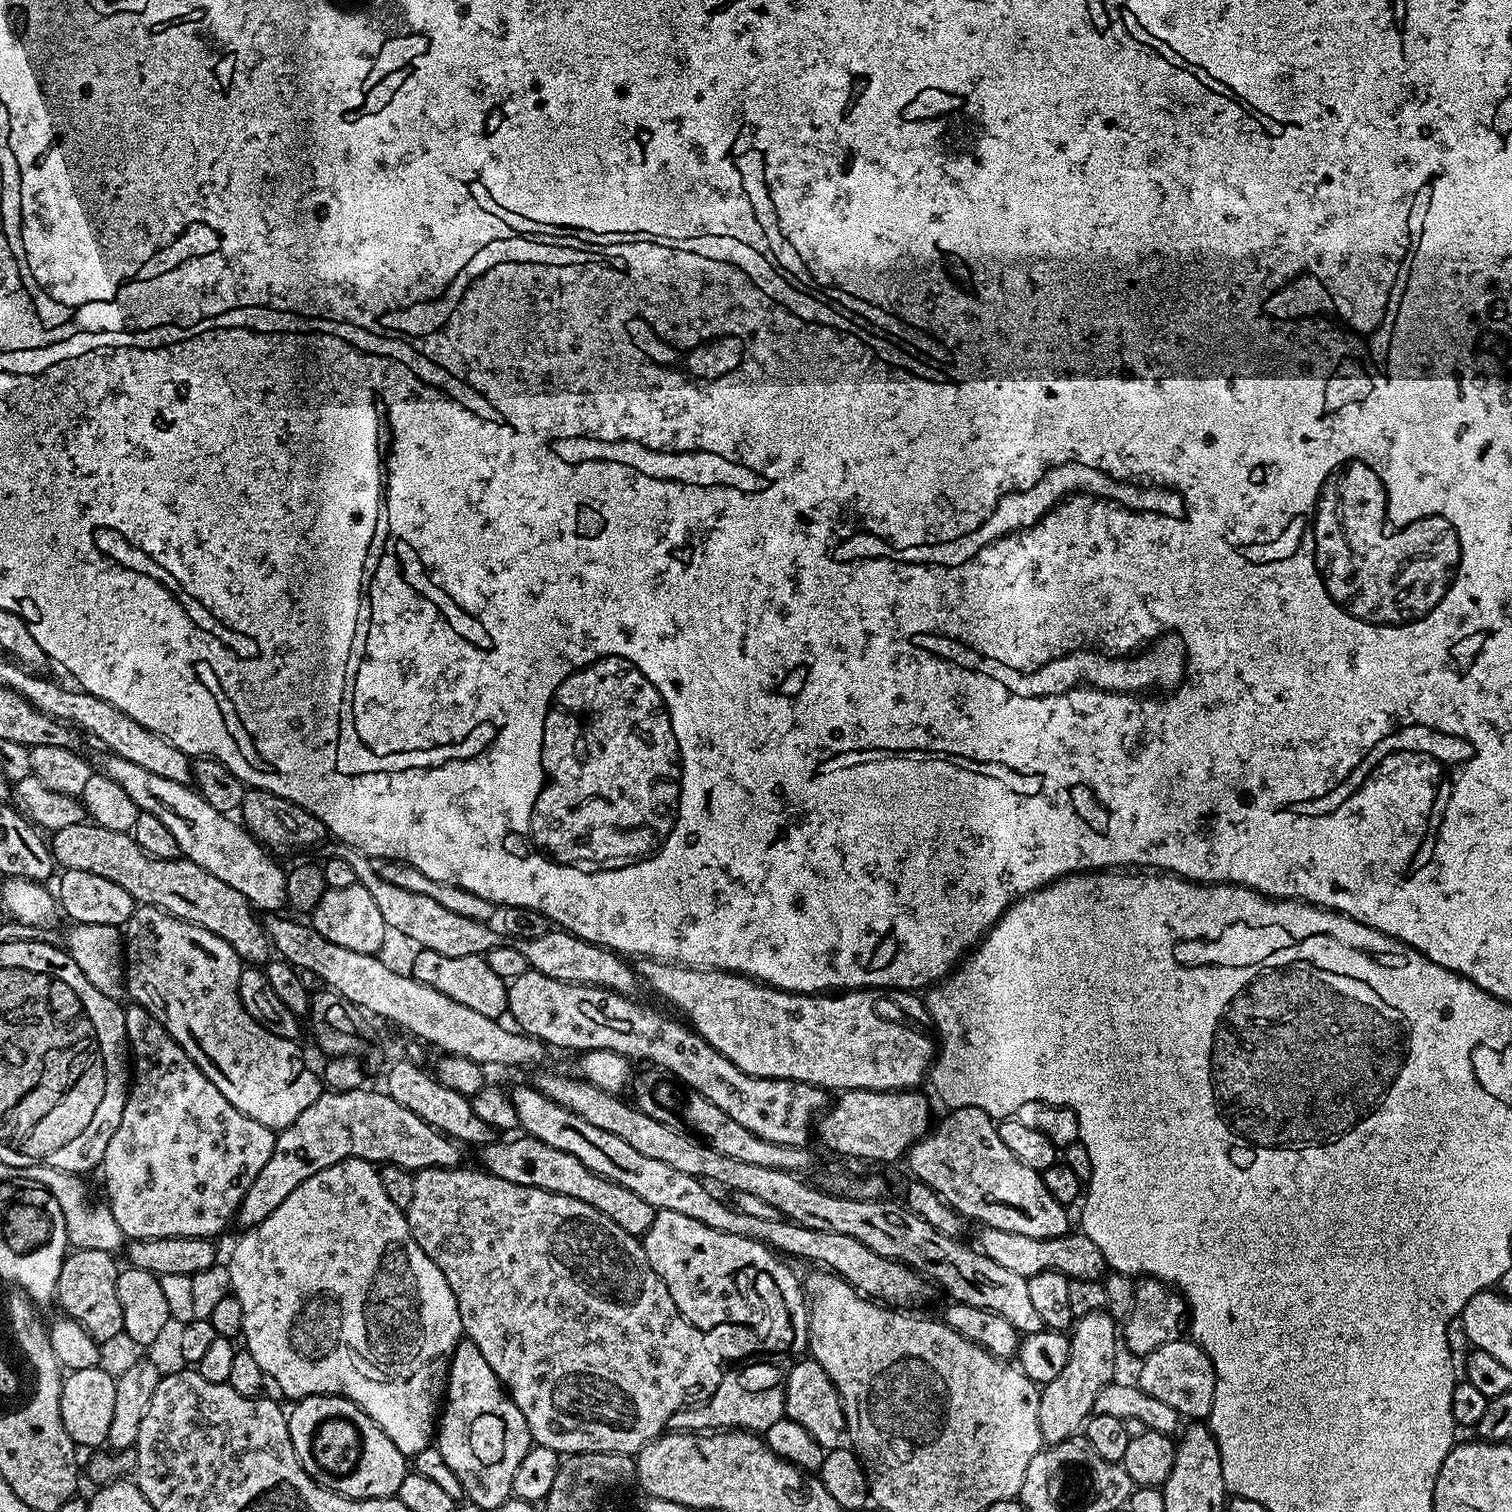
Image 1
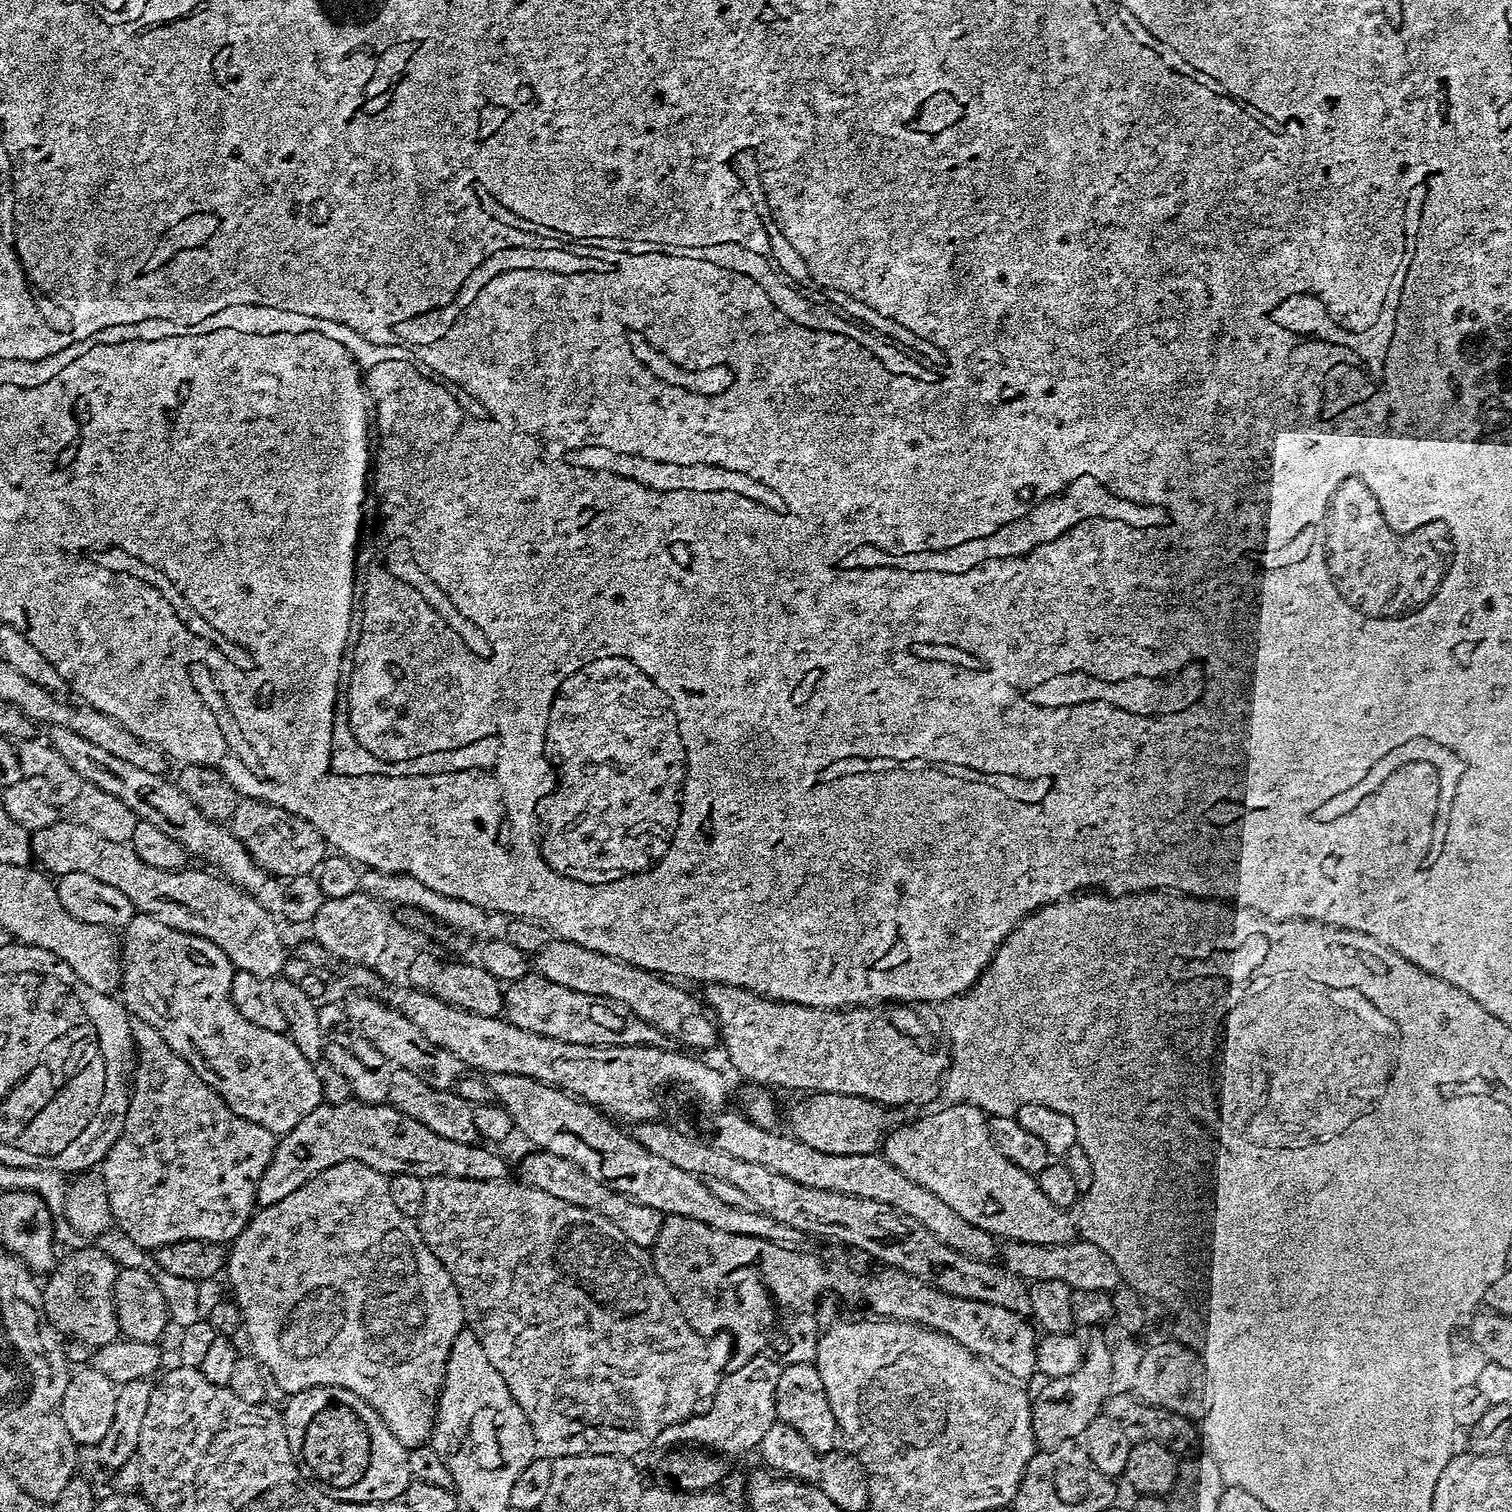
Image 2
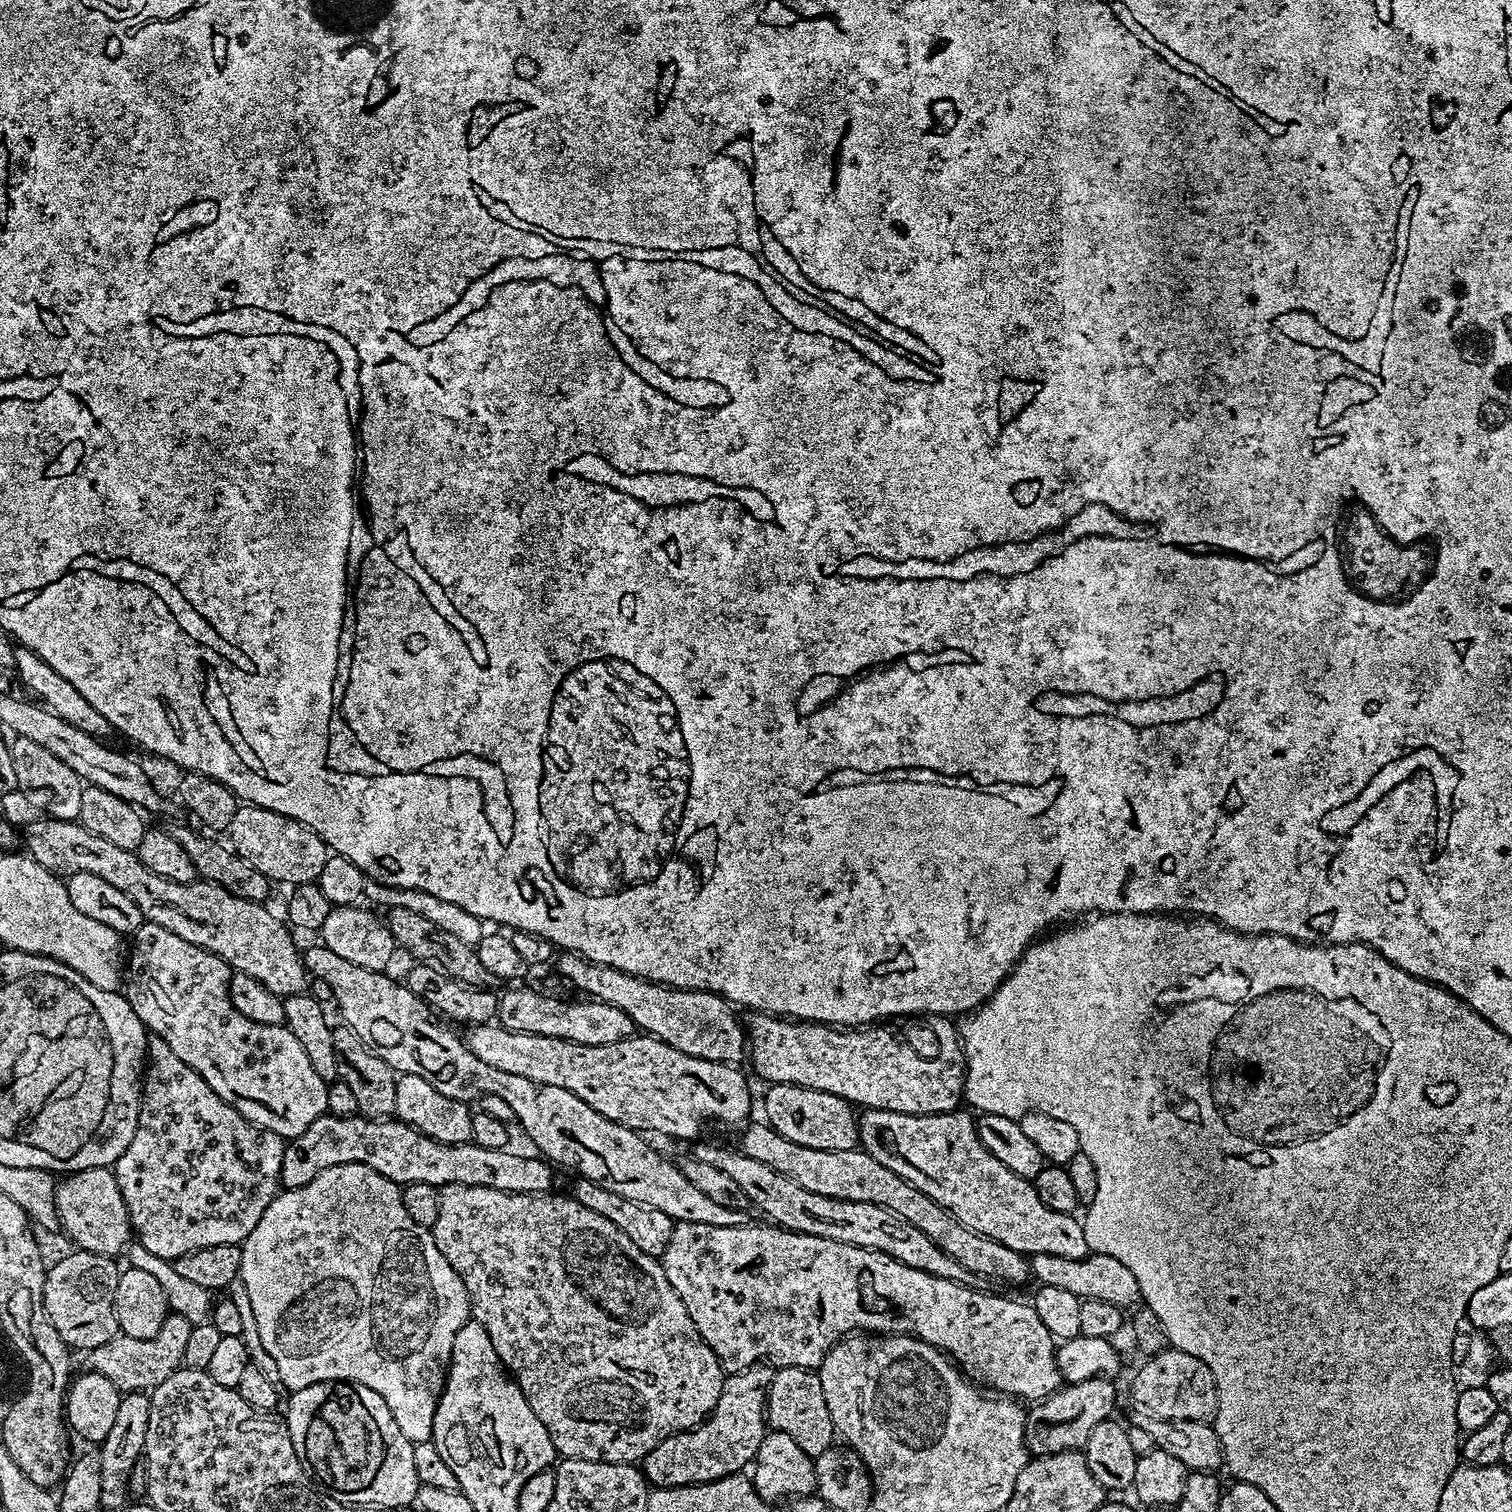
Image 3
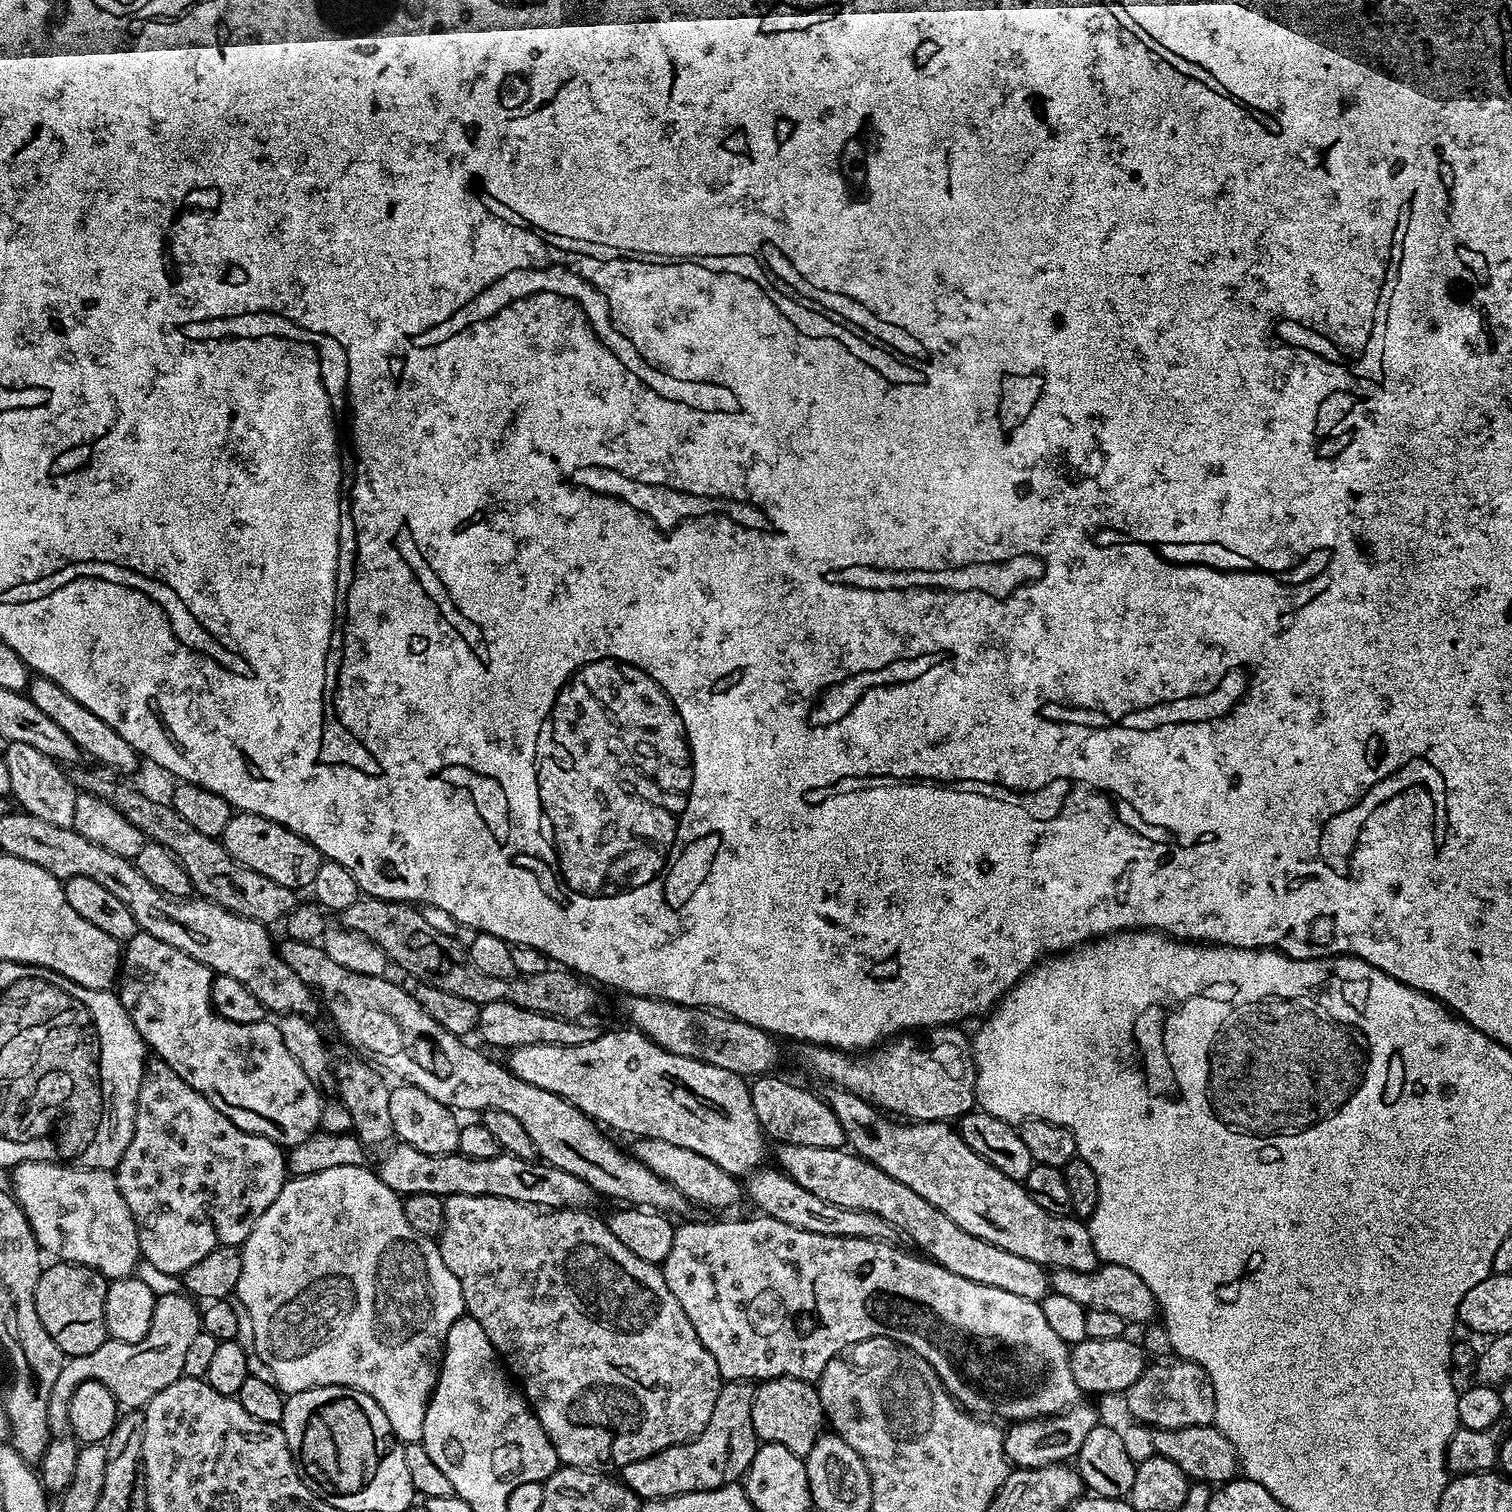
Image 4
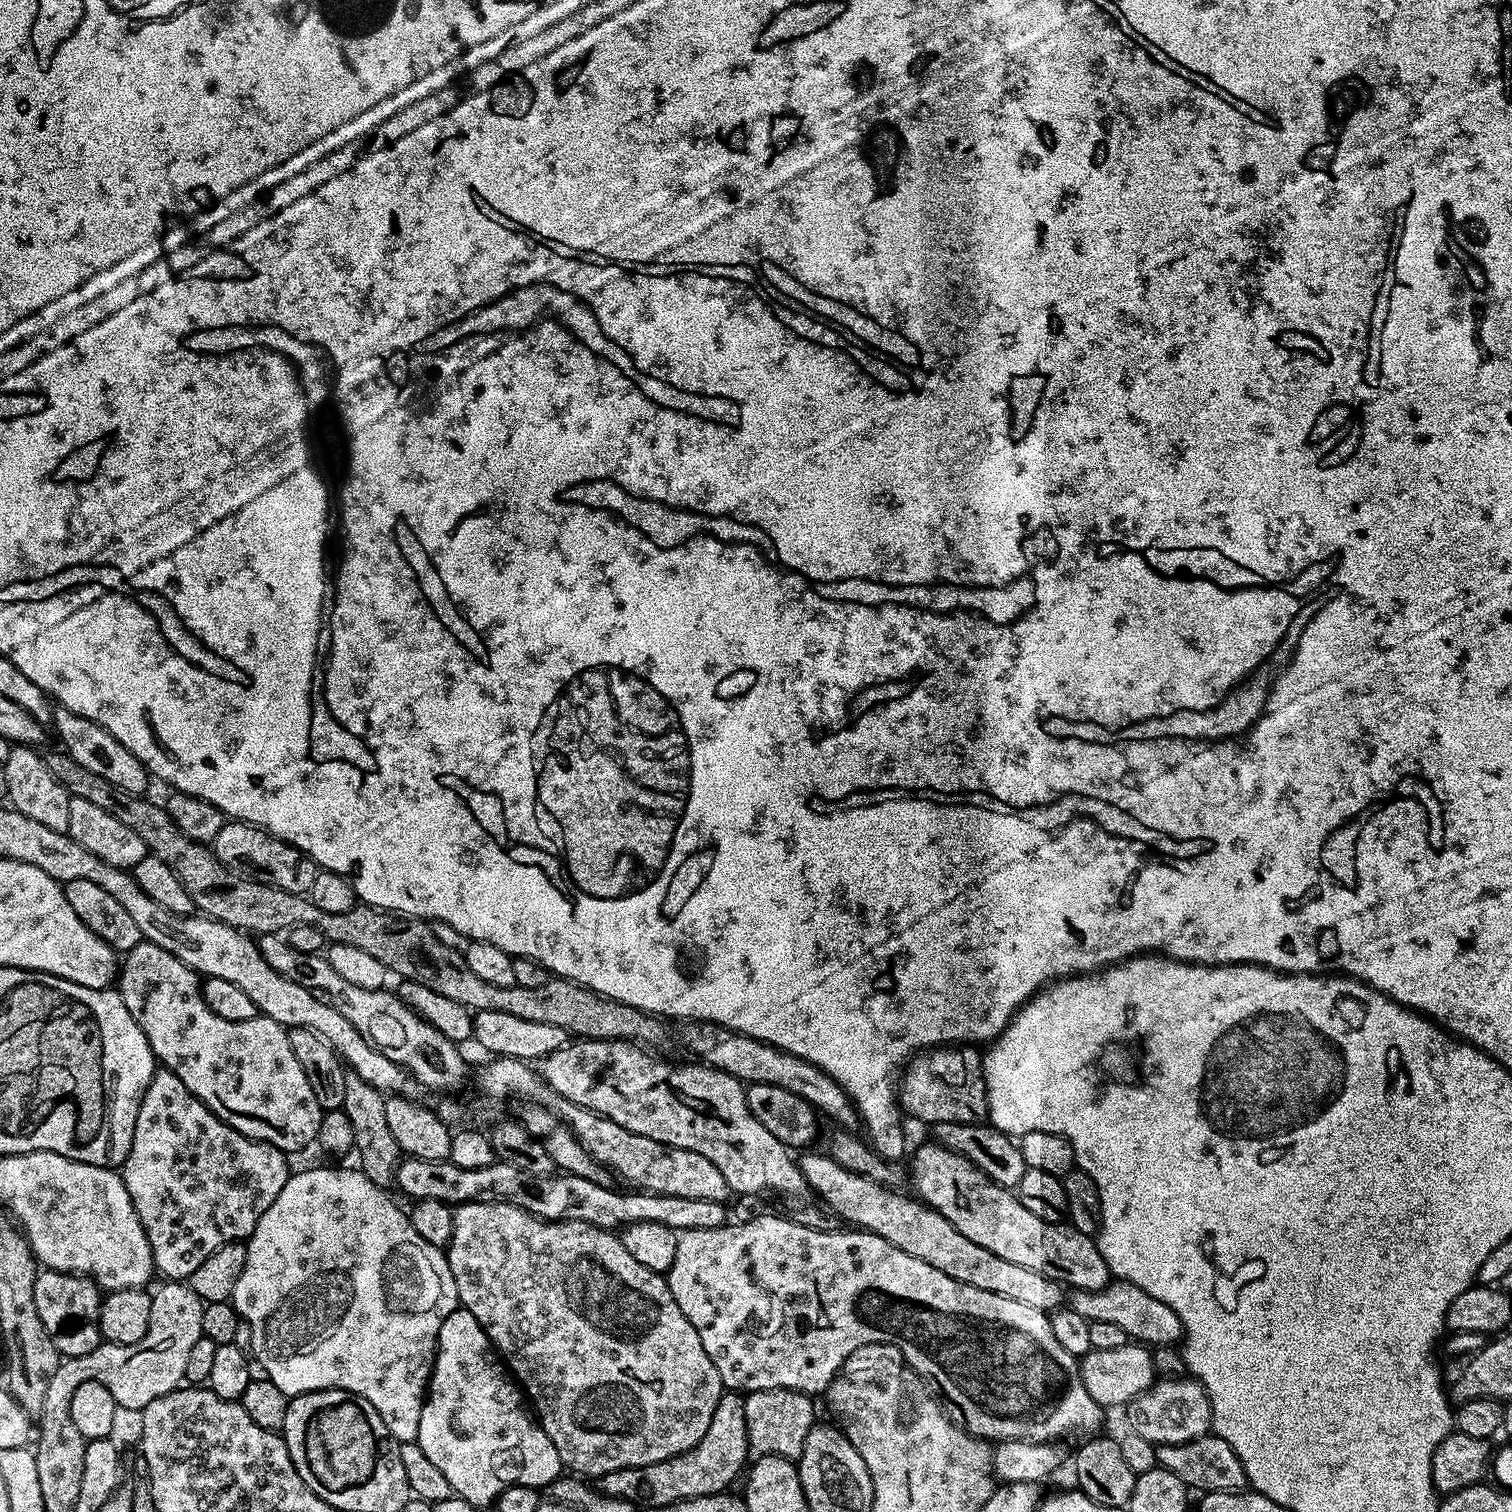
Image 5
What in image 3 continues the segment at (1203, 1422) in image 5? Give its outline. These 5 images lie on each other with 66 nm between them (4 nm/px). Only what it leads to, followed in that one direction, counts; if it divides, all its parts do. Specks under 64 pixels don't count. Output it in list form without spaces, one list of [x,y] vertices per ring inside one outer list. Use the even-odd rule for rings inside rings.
[[[1165,1346],[1143,1361],[1144,1365],[1132,1376],[1132,1400],[1147,1415],[1158,1420],[1203,1420],[1211,1421],[1218,1406],[1218,1390],[1210,1366],[1194,1354],[1178,1348]]]

